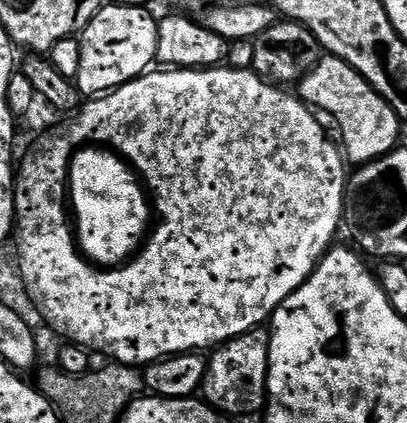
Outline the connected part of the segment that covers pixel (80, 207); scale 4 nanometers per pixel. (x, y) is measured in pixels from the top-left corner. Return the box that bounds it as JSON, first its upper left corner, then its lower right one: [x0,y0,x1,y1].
[69,145,163,265]

